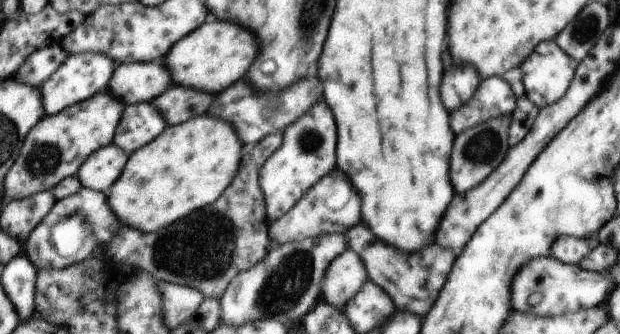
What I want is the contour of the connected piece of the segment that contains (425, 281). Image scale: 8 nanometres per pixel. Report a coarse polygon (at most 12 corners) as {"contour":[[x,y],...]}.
{"contour":[[362,225],[347,247],[396,309],[424,317],[456,259],[426,245],[396,251]]}

